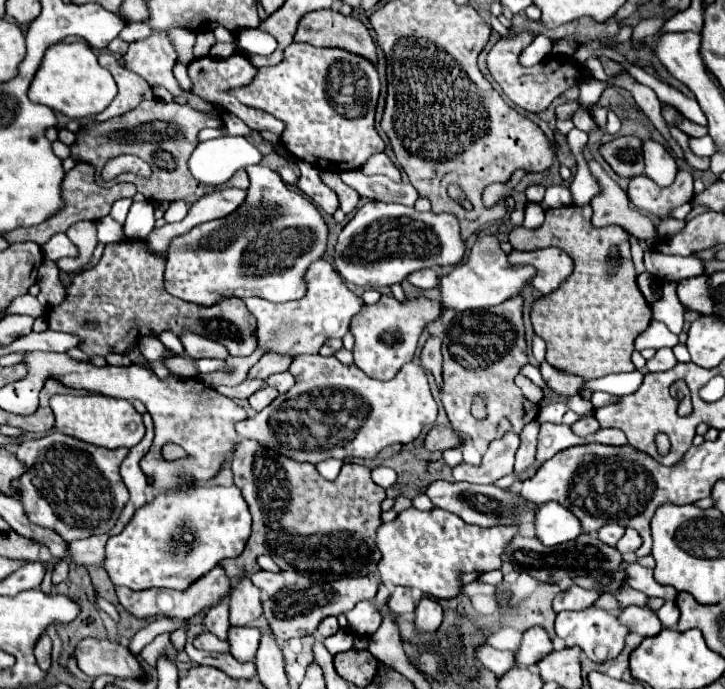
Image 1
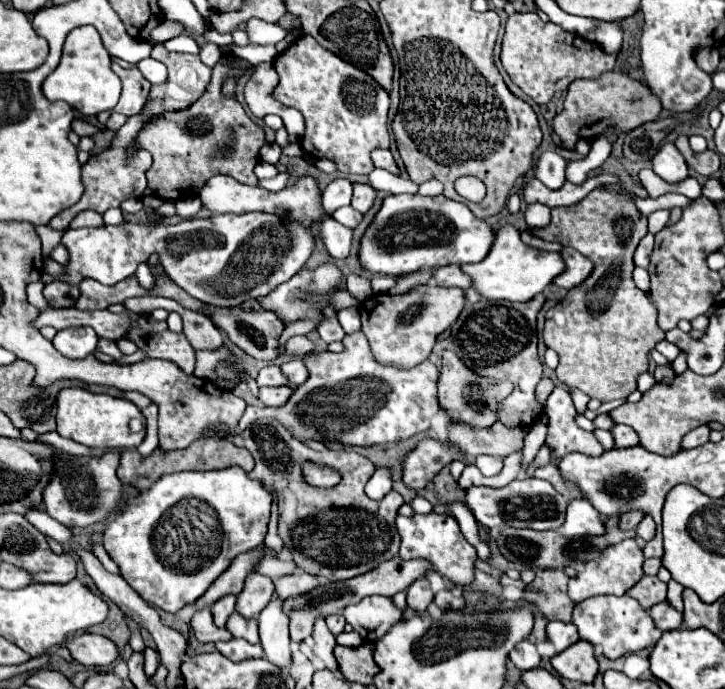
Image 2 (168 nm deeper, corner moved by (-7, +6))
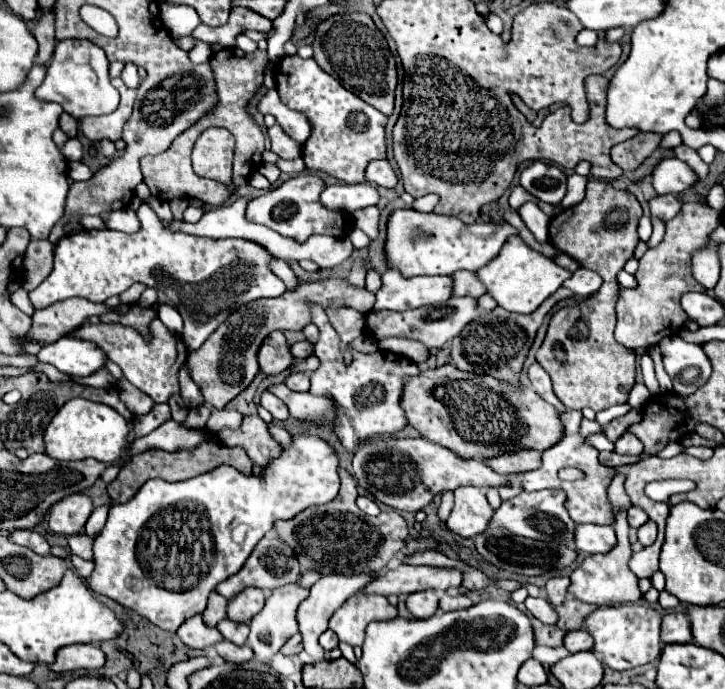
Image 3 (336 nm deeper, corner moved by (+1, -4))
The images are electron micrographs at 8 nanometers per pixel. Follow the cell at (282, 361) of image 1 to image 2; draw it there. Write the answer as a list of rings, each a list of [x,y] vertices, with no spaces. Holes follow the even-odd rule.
[[[291,337],[285,343],[285,353],[293,355],[293,357],[303,357],[307,353],[313,351],[313,343],[307,337]]]

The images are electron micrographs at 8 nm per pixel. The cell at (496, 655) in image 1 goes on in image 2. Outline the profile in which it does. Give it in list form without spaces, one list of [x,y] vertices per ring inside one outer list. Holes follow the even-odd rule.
[[[521,641],[511,653],[509,653],[509,659],[515,663],[515,667],[527,671],[527,669],[533,669],[533,667],[539,667],[541,663],[541,657],[535,649],[533,643],[529,641]]]

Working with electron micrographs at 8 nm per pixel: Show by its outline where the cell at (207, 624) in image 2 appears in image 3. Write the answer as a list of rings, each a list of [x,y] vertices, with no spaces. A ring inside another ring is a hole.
[[[193,615],[191,619],[187,619],[177,635],[181,637],[181,641],[187,645],[187,647],[193,647],[193,649],[205,649],[213,643],[219,643],[223,639],[223,635],[215,629],[215,627],[207,627],[201,619],[201,615]]]

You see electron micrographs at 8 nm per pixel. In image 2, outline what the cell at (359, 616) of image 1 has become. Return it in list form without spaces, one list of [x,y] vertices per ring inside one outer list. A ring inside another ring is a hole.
[[[371,595],[355,605],[345,607],[343,615],[363,641],[377,641],[403,617],[391,599],[381,595]]]

